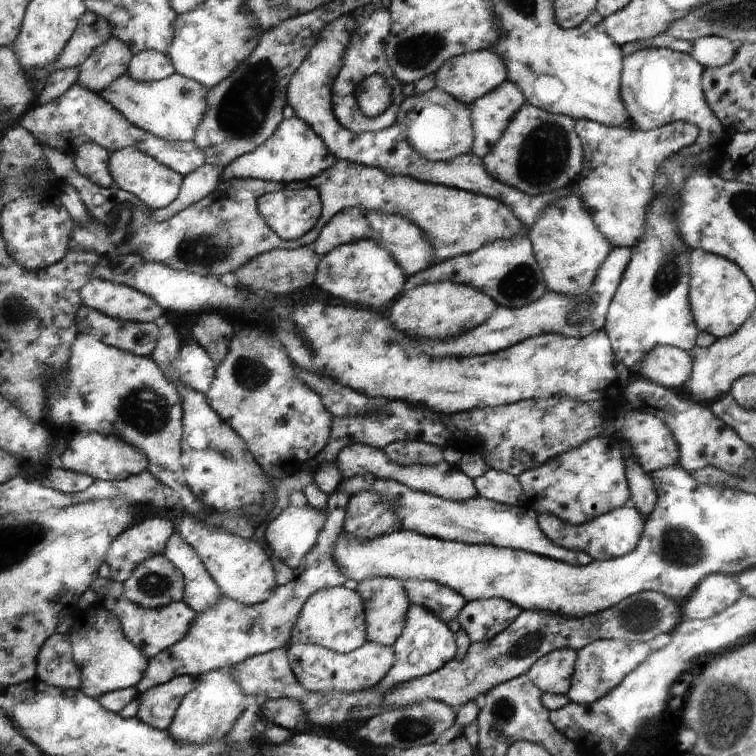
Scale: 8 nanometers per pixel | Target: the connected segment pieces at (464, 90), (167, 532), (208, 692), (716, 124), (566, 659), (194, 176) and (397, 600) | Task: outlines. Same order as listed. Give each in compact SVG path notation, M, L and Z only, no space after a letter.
M491 48L451 58L436 72L435 77L436 84L444 92L451 93L456 100L463 101L468 106L475 100L482 99L490 91L494 91L508 79L503 57L498 56Z
M152 516L129 527L108 548L106 561L110 578L127 581L141 562L164 554L175 532L172 520L164 516Z
M228 669L210 671L200 675L199 683L192 692L188 692L175 712L174 722L167 728L172 736L186 744L210 744L225 739L230 734L239 716L243 714L246 696L239 681Z
M647 48L638 50L630 56L624 57L622 74L622 97L627 111L630 113L630 121L626 126L648 132L656 127L671 123L673 120L686 120L696 125L699 130L699 138L689 148L684 148L680 154L672 156L663 163L662 173L655 179L654 202L650 206L650 230L640 243L632 247L631 260L628 263L626 274L612 298L610 310L607 314L607 324L603 328L610 337L611 346L615 350L617 360L629 369L638 368L652 350L659 346L674 346L689 352L695 347L700 331L695 321L691 308L691 300L688 298L691 290L691 268L688 264L687 241L680 232L680 196L683 195L684 184L695 175L700 167L707 166L709 171L714 171L716 166L726 158L724 147L727 146L730 137L725 136L722 122L713 112L707 102L706 93L703 90L703 75L706 69L689 54L684 54L670 49Z
M560 648L549 652L527 672L528 678L543 693L566 695L571 690L578 656L573 648Z
M205 162L202 167L197 168L190 175L183 176L183 184L179 190L179 196L174 203L170 203L166 208L156 209L152 212L156 222L170 220L182 212L184 208L198 204L206 196L210 196L216 186L220 184L223 168L212 166Z
M378 577L362 580L354 589L363 597L366 605L368 640L384 646L392 646L398 642L399 636L406 629L407 612L411 608L411 599L400 579Z

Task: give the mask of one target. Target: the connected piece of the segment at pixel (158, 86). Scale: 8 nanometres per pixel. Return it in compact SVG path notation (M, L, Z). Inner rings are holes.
M124 73L98 95L110 101L138 128L162 140L190 142L195 139L196 131L207 114L208 91L206 85L190 80L183 74L175 73L158 82L140 82L128 73Z

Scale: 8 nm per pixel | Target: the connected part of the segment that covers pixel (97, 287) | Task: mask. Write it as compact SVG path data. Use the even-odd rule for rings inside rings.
M91 278L82 288L83 305L106 316L135 323L151 323L165 318L163 308L146 293L125 284Z

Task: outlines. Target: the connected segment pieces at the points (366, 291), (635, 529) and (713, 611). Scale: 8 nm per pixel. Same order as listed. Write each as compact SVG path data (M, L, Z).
M358 240L352 244L342 244L321 257L315 274L315 284L320 290L342 302L366 310L378 310L384 304L393 302L404 290L404 282L407 282L404 271L403 266L396 261L395 254L384 248L384 244L376 240Z
M627 504L580 525L569 524L560 520L560 517L548 513L539 513L538 521L543 532L557 545L587 552L598 560L606 560L620 558L635 550L646 530L647 516L634 505Z
M714 573L699 584L694 594L681 602L686 619L708 620L731 607L743 595L736 576Z

